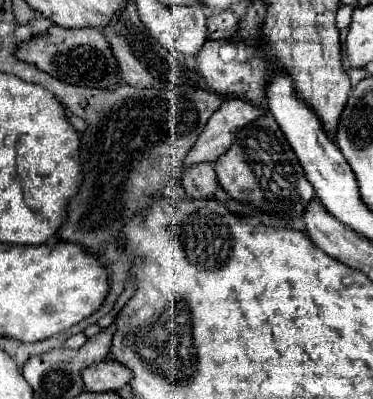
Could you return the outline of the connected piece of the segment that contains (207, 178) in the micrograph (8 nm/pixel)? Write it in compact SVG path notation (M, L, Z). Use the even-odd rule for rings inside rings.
M196 164L184 174L182 186L188 198L214 198L218 190L218 178L210 164Z

